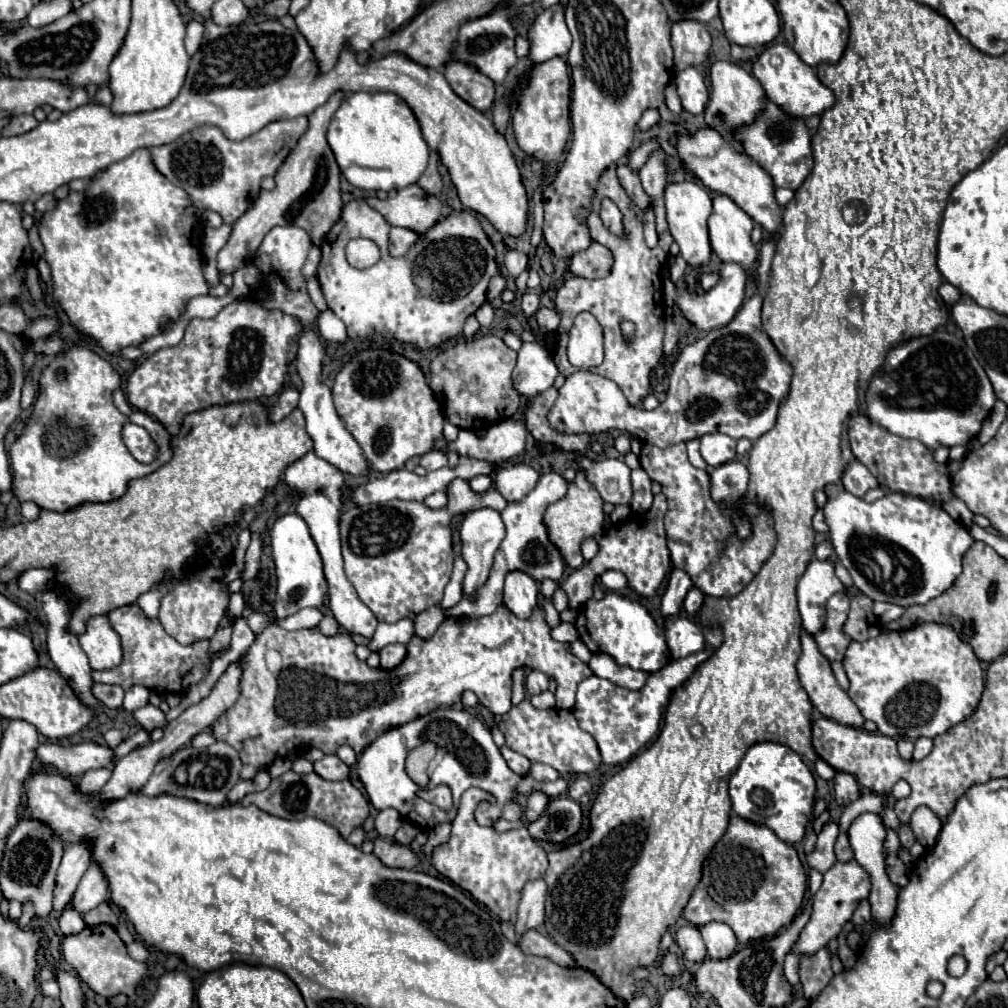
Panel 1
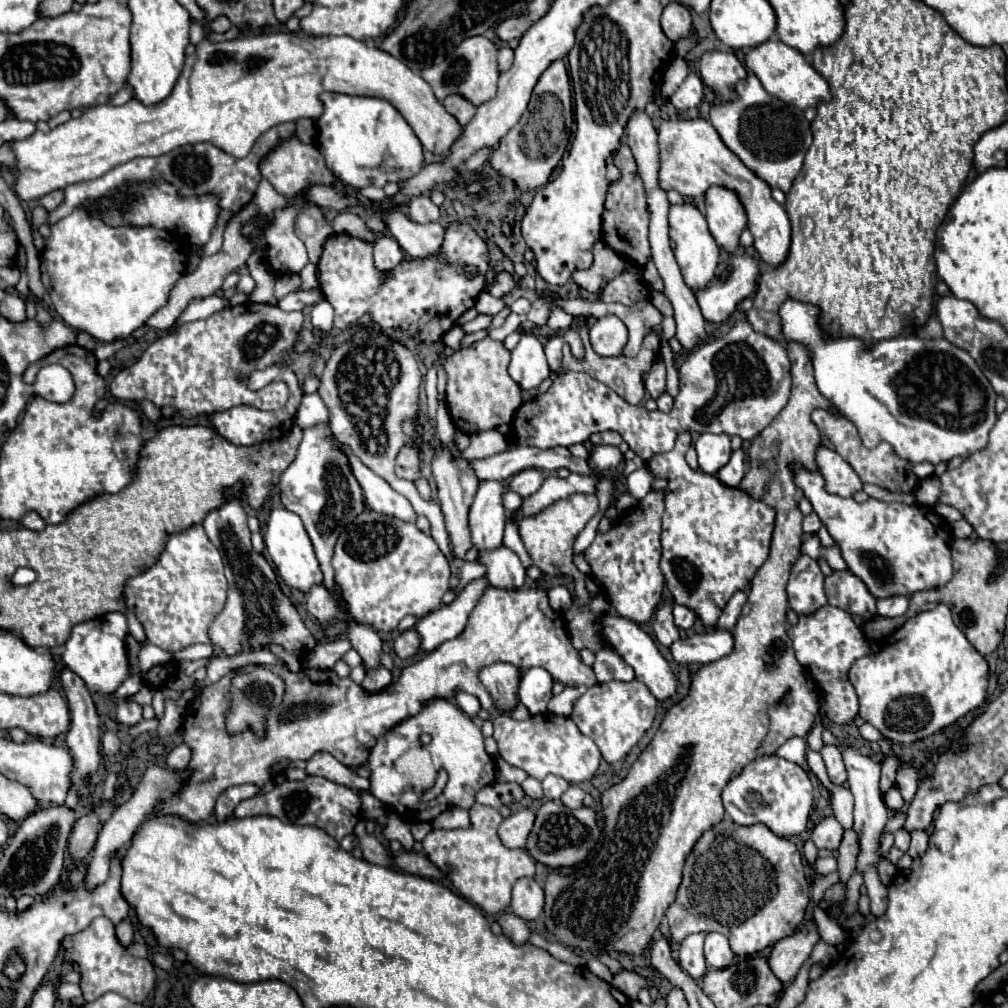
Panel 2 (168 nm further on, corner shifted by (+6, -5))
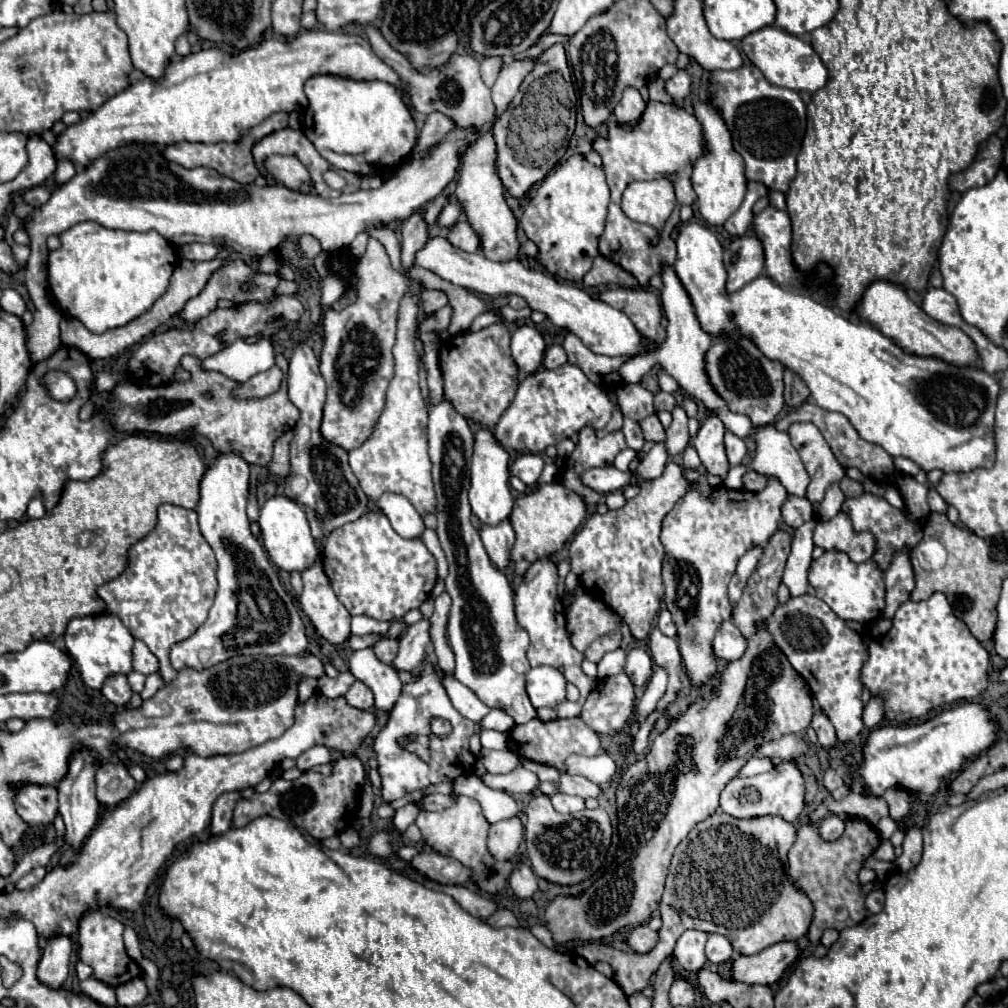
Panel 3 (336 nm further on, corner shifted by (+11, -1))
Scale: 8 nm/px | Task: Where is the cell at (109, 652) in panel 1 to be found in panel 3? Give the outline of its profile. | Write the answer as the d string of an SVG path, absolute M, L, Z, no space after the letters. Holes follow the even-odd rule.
M111 614L73 618L65 630L65 648L69 656L77 662L83 682L91 688L99 690L109 674L129 674L131 672L133 636L123 626L123 622L119 618L113 618Z

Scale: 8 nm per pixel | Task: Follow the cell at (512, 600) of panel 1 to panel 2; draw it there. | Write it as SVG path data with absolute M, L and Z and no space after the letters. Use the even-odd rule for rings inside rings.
M500 546L492 552L486 552L480 558L480 562L484 562L488 566L486 576L494 588L518 590L526 582L526 570L524 570L520 558L504 546Z

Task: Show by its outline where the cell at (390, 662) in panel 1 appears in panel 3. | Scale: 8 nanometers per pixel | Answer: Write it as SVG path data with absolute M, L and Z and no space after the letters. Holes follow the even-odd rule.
M359 680L347 690L345 700L347 700L353 708L373 710L373 692L371 692L363 682L359 682Z

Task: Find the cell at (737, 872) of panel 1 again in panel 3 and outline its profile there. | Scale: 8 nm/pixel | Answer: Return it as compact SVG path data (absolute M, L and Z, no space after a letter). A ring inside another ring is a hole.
M725 812L711 814L675 850L659 902L663 926L651 952L621 952L599 942L583 942L573 950L585 956L589 964L611 964L623 992L633 994L649 984L657 966L673 952L677 938L689 928L729 938L733 950L739 954L757 954L777 942L799 940L807 934L813 920L813 904L789 878L787 852L795 844L795 838L795 826L781 816L739 820Z

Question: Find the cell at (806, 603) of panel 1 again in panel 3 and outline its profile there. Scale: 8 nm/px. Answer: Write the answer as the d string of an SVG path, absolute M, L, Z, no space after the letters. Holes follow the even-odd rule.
M811 518L809 522L801 524L791 540L791 554L785 564L785 574L783 574L783 584L791 590L793 596L797 594L807 594L809 592L809 582L807 582L807 570L811 564L811 552L813 552L813 530L817 526L817 520Z

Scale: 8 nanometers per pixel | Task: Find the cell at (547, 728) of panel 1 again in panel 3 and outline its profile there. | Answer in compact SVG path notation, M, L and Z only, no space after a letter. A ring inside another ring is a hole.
M535 718L525 726L513 726L513 730L509 732L509 748L525 758L531 758L533 762L549 764L561 770L561 762L565 762L565 754L597 756L601 748L601 740L597 732L593 732L581 718L565 718L565 720L559 718L553 722L541 722L539 718Z

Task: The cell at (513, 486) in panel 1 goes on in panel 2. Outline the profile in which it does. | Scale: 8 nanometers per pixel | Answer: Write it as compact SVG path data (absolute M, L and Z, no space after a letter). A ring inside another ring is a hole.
M526 468L526 470L522 470L522 472L518 472L518 474L514 474L510 478L508 488L512 492L520 494L522 498L526 498L526 496L534 494L542 486L542 480L544 480L544 476L536 468Z

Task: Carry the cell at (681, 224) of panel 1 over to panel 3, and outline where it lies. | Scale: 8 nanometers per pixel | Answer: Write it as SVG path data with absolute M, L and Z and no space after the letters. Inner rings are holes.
M689 222L689 224L681 226L679 238L677 238L677 260L673 264L673 270L679 276L685 292L689 294L691 304L695 308L695 316L697 316L701 328L707 334L729 332L729 334L741 334L741 336L749 338L769 360L777 360L781 366L793 370L797 376L801 376L801 380L807 384L807 388L811 392L811 398L817 402L817 406L821 406L823 410L841 412L851 422L851 426L857 430L857 434L863 440L881 446L889 456L903 456L903 458L913 460L925 472L929 472L929 470L941 470L945 474L947 472L971 472L971 470L977 470L977 468L989 468L989 466L993 466L993 462L995 462L995 416L993 414L995 414L995 404L997 404L997 396L999 396L1001 388L999 388L999 382L993 376L989 376L985 370L981 370L981 368L957 368L957 366L951 366L951 364L947 364L943 360L937 360L937 358L921 358L921 356L915 356L915 354L907 354L893 340L889 340L881 332L877 332L869 322L859 320L859 318L849 318L849 316L843 316L839 312L835 314L831 306L827 306L823 302L817 302L811 294L797 292L797 290L791 290L791 288L783 288L783 286L775 284L765 274L759 276L759 278L755 278L753 282L745 284L741 290L729 294L725 290L727 270L725 270L725 264L723 264L723 248L721 248L717 236L711 230L705 228L705 226L701 226L701 224L697 224L697 222Z

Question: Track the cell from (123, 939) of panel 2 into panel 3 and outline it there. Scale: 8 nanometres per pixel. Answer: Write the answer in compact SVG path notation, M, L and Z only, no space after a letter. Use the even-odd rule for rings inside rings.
M125 928L125 934L123 934L123 938L125 938L125 950L127 950L129 958L133 958L133 960L139 964L143 956L141 956L141 950L139 950L139 942L137 942L137 936L135 936L133 928Z

